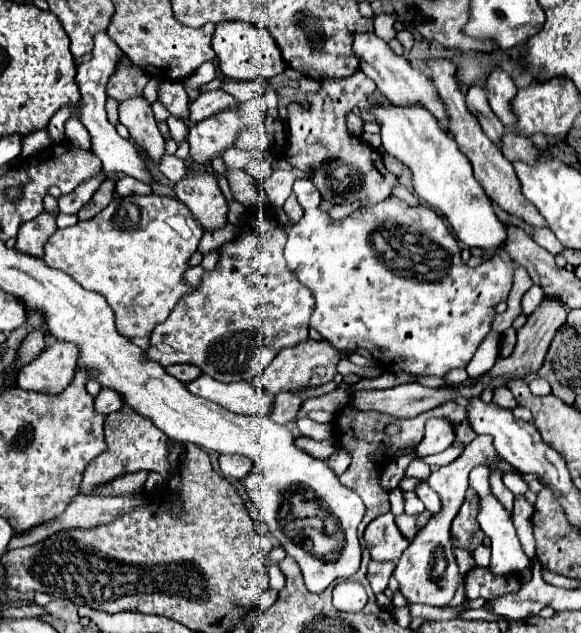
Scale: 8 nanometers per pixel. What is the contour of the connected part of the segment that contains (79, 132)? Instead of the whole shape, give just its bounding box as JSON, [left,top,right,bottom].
[66,110,90,152]

